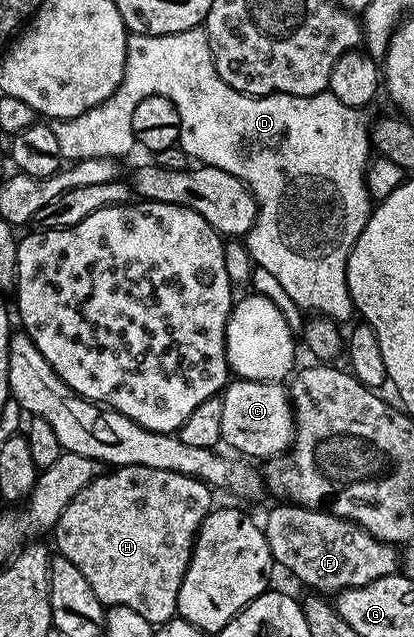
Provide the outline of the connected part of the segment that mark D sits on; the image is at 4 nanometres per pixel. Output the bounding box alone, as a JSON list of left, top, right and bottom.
[56,25,372,321]

